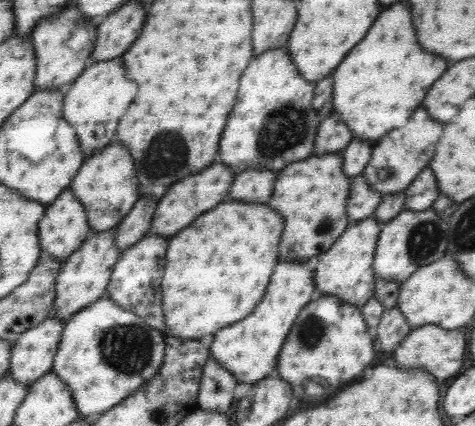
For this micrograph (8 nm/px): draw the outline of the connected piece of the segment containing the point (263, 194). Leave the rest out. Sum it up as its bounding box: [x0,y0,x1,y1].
[229,168,273,204]

